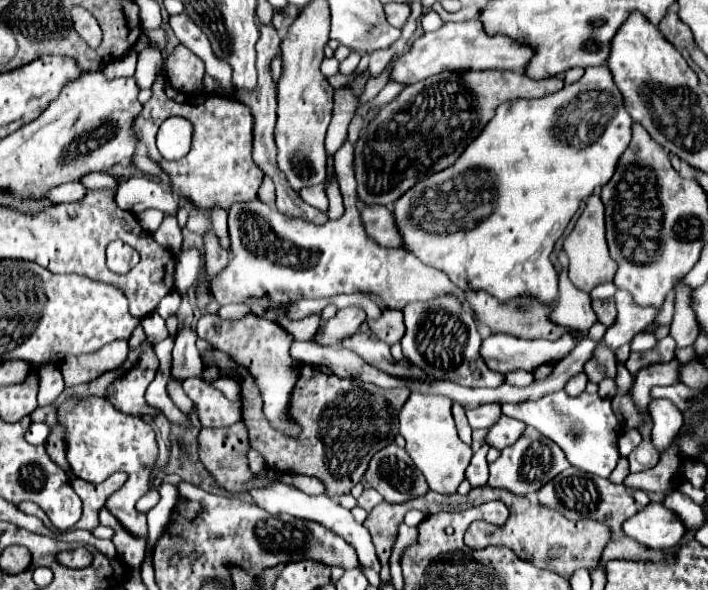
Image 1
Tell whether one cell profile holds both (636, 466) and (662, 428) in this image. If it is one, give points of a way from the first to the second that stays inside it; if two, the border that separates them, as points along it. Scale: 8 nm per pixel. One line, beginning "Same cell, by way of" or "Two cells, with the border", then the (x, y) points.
Two cells, with the border (647, 413), (651, 416), (651, 420), (653, 420), (651, 442), (653, 443), (653, 446), (657, 449), (657, 452), (659, 453), (660, 457)

